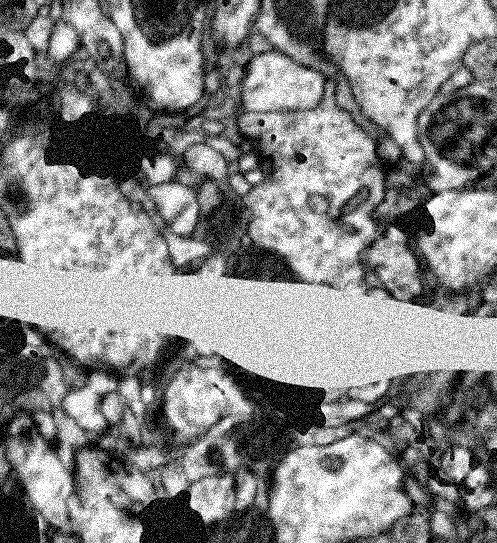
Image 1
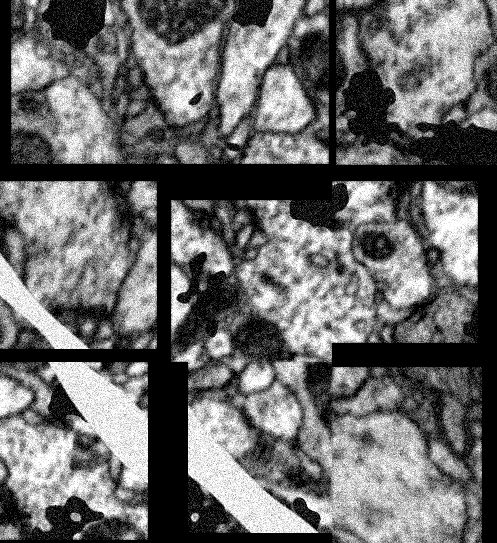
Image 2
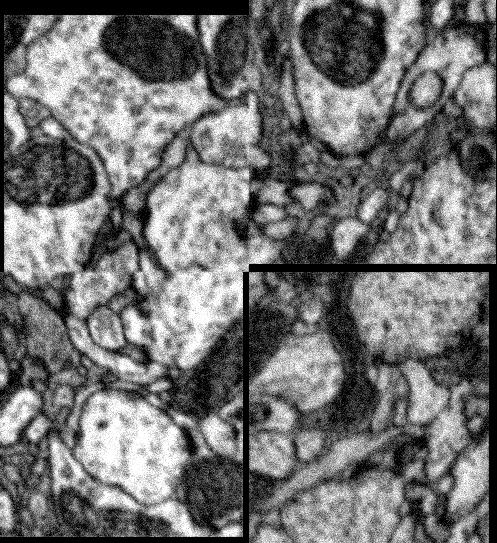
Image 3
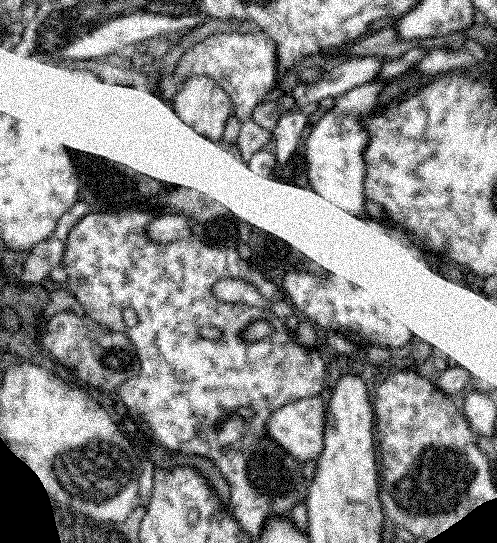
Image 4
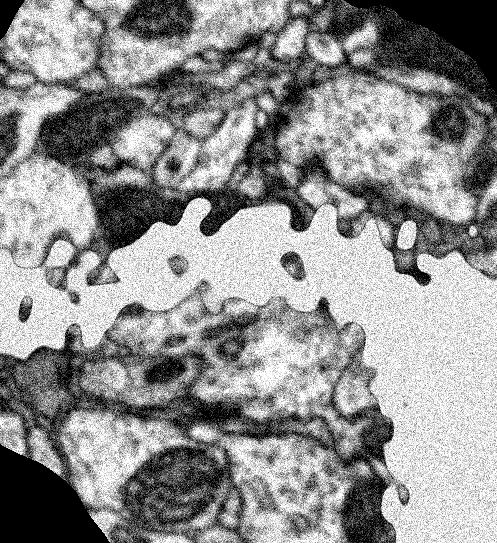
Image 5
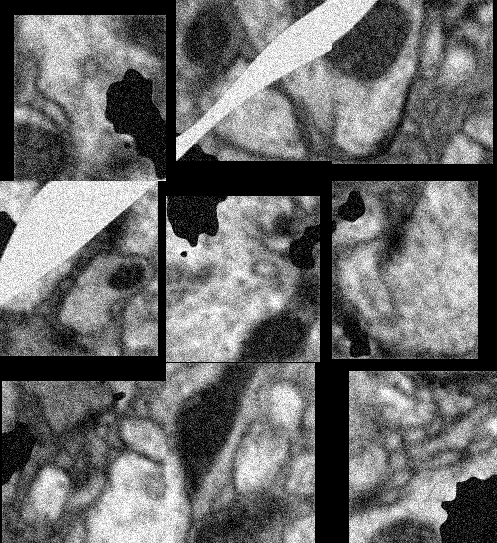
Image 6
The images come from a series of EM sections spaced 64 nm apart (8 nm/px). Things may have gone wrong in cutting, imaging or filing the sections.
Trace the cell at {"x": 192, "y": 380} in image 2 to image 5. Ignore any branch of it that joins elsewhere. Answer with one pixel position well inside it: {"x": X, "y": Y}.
{"x": 202, "y": 122}

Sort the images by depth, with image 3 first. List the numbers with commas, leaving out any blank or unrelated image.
3, 1, 5, 6, 2, 4

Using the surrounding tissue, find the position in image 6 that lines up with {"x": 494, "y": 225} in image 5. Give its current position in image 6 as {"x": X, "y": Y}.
{"x": 470, "y": 110}

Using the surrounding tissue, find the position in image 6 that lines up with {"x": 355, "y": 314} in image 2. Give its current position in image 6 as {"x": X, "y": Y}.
{"x": 146, "y": 343}

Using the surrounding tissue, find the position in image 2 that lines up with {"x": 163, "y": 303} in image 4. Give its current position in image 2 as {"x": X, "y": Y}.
{"x": 331, "y": 302}

